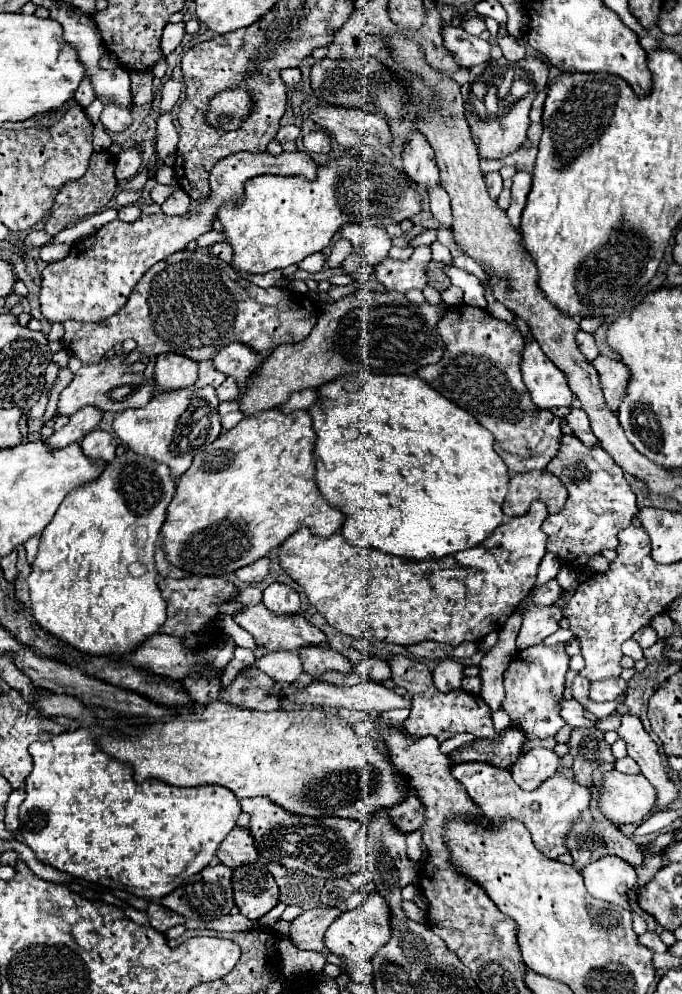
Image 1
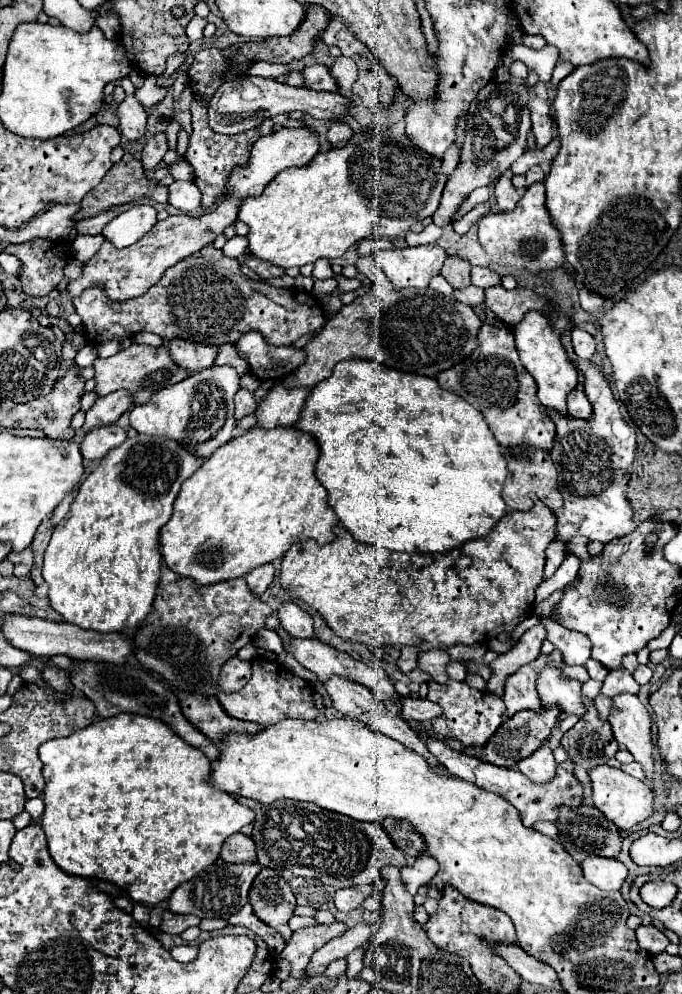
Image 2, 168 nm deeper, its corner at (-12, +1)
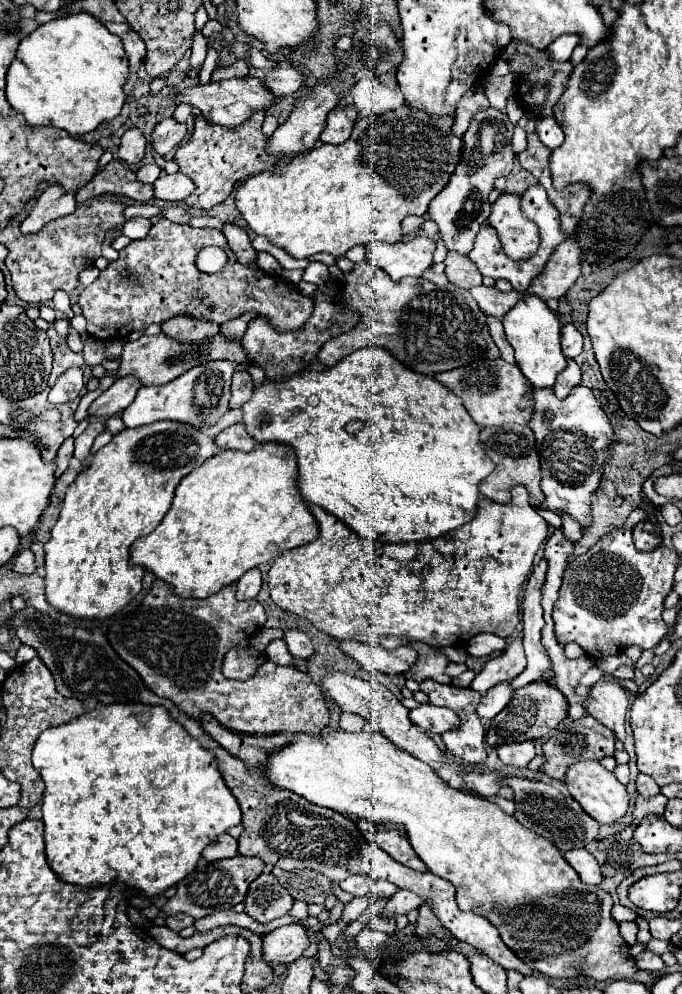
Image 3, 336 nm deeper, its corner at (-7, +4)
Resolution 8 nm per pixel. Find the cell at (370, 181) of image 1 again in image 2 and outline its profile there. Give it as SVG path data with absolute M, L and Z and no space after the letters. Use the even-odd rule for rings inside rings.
M362 129L352 135L346 147L320 151L306 167L282 171L270 181L262 195L242 203L238 219L250 227L248 251L252 255L284 269L302 267L318 259L342 257L350 245L366 239L376 227L388 227L388 237L406 233L416 221L436 213L446 181L448 177L442 173L442 159L426 155L426 151L414 147L406 135L394 139L390 131Z

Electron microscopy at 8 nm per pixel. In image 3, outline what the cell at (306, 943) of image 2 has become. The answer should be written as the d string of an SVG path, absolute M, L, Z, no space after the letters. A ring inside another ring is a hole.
M301 924L281 926L263 938L263 956L267 962L295 962L307 948L309 936Z

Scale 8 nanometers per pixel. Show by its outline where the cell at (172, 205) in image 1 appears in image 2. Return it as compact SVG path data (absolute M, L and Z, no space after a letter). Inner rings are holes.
M174 181L168 189L168 203L172 207L184 213L200 207L200 189L194 185L194 181Z

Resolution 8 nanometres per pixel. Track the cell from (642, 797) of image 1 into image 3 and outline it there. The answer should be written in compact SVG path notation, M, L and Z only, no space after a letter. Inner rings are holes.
M583 760L577 762L569 768L567 776L567 790L569 794L585 808L585 812L589 812L589 816L593 816L599 824L613 824L619 818L623 818L629 810L629 792L627 788L615 778L613 772L607 772L599 762L595 760Z

